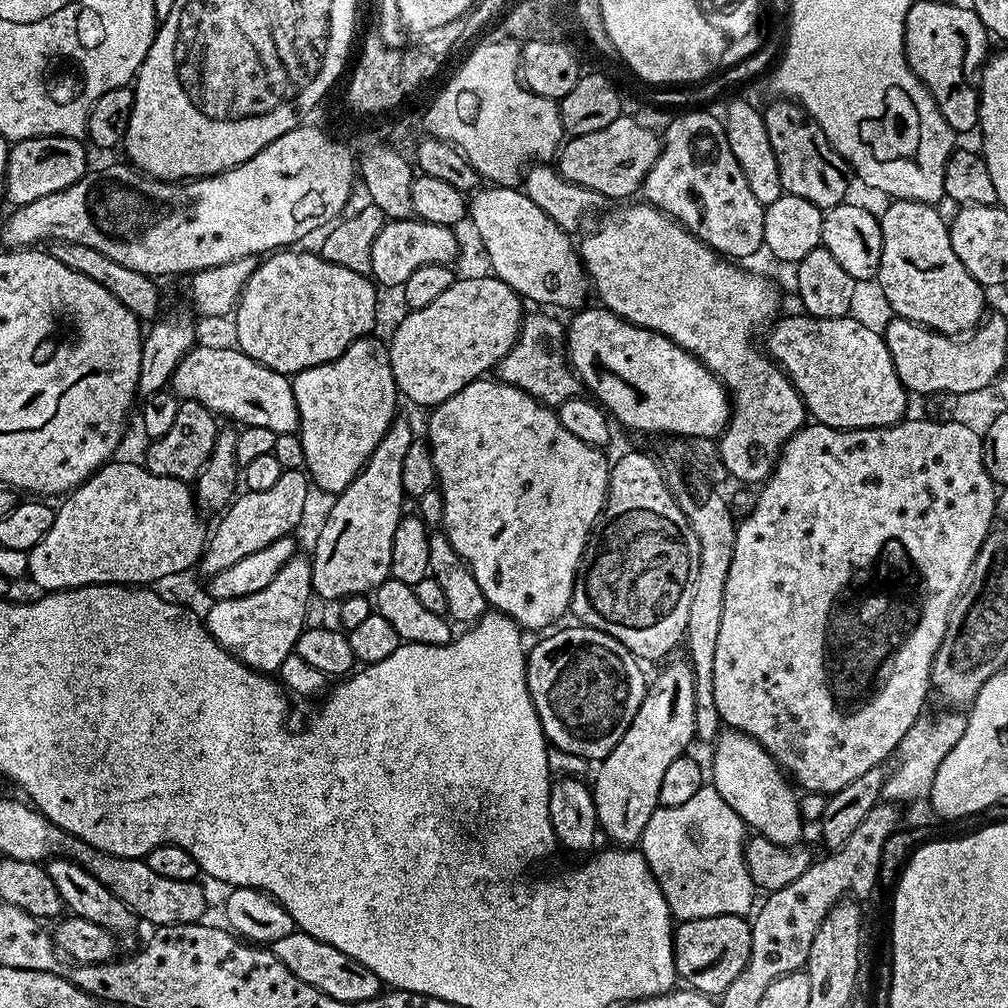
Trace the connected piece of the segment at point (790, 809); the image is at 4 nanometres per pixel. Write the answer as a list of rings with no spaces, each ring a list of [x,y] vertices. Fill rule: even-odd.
[[[735,730],[721,731],[714,747],[712,768],[710,764],[711,787],[716,788],[726,802],[730,802],[745,825],[756,824],[755,831],[759,835],[781,846],[799,845],[806,821],[800,814],[798,792],[774,757],[754,738]]]

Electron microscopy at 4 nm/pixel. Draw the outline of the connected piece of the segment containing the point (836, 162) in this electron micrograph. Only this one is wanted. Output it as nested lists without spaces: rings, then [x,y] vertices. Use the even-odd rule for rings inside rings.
[[[787,98],[773,99],[773,104],[769,108],[763,109],[764,121],[766,122],[766,134],[770,134],[770,146],[774,146],[774,158],[778,158],[778,174],[780,175],[780,181],[784,187],[784,192],[790,196],[797,196],[798,198],[806,198],[806,202],[814,202],[814,206],[818,206],[822,210],[827,210],[845,203],[849,199],[848,196],[848,176],[850,180],[850,169],[848,163],[842,158],[842,154],[838,154],[838,150],[834,150],[834,146],[826,138],[826,134],[822,130],[822,126],[818,126],[818,122],[814,119],[802,105],[796,103],[794,100]]]

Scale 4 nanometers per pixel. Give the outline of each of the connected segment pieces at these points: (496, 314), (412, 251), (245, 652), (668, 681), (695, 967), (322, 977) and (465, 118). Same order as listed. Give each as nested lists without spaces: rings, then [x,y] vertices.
[[[468,276],[465,280],[453,279],[450,290],[445,290],[430,302],[430,306],[411,309],[400,320],[400,325],[392,332],[392,340],[387,341],[390,370],[394,374],[397,393],[412,404],[421,404],[425,410],[446,402],[458,390],[470,382],[481,379],[499,365],[501,358],[516,345],[520,338],[520,326],[526,315],[522,298],[506,282],[497,276]]]
[[[388,220],[384,228],[374,238],[374,250],[370,254],[372,263],[371,279],[377,285],[385,284],[388,288],[399,289],[418,270],[418,266],[428,266],[430,264],[453,263],[460,244],[456,241],[455,231],[446,226],[431,224],[425,220]]]
[[[297,554],[274,574],[274,582],[258,590],[258,594],[215,601],[206,615],[208,633],[247,668],[265,674],[279,673],[283,660],[294,651],[308,624],[308,603],[313,595],[312,561],[307,555]]]
[[[688,662],[684,664],[665,663],[660,673],[656,677],[651,677],[647,685],[642,706],[638,706],[638,714],[634,714],[634,722],[622,734],[618,746],[610,750],[610,754],[599,761],[596,772],[596,784],[591,785],[594,806],[598,814],[600,823],[599,831],[609,836],[611,843],[616,846],[636,846],[639,845],[642,834],[646,830],[646,822],[650,822],[650,814],[659,805],[658,790],[662,786],[662,778],[666,774],[666,769],[670,767],[670,762],[674,758],[685,755],[689,751],[688,743],[696,740],[694,730],[694,674],[692,665]]]
[[[722,914],[714,918],[694,918],[682,920],[675,925],[674,958],[676,959],[676,975],[684,980],[693,992],[703,992],[705,996],[719,998],[742,974],[746,962],[750,958],[750,942],[752,926],[745,917]]]
[[[293,930],[290,934],[286,934],[286,938],[278,938],[278,942],[274,942],[270,947],[273,954],[295,976],[302,978],[302,982],[306,982],[306,986],[314,986],[314,990],[338,1002],[350,1002],[351,1004],[362,1002],[379,996],[382,991],[382,982],[378,974],[374,974],[374,970],[362,966],[362,962],[354,962],[354,958],[342,954],[342,950],[326,942],[318,942],[318,938],[305,932]]]
[[[497,39],[496,44],[480,44],[464,60],[464,65],[452,76],[452,81],[436,96],[436,101],[424,116],[427,135],[437,136],[459,148],[485,181],[502,188],[515,188],[521,183],[526,166],[533,162],[548,162],[559,153],[566,133],[560,121],[557,101],[547,100],[524,87],[520,78],[519,43]]]

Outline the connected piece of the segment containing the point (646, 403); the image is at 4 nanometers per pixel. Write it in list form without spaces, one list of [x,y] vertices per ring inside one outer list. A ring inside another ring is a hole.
[[[585,306],[573,315],[576,317],[572,321],[567,321],[566,351],[581,385],[593,392],[589,393],[609,417],[636,432],[673,432],[676,438],[719,437],[730,419],[730,397],[720,379],[697,356],[691,356],[670,338],[639,328],[603,306],[595,307]]]

